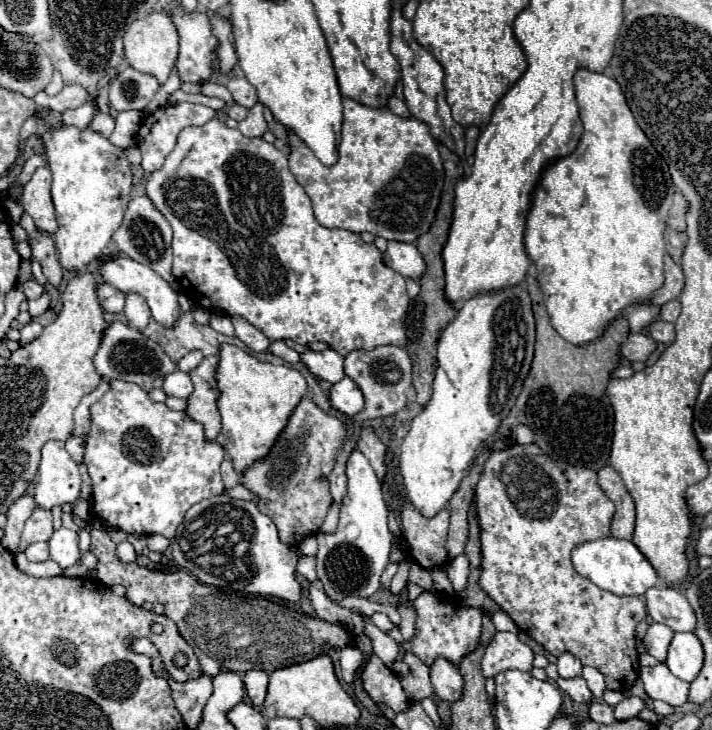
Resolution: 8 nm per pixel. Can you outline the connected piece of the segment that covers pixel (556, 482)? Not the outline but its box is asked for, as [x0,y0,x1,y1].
[475,444,647,690]

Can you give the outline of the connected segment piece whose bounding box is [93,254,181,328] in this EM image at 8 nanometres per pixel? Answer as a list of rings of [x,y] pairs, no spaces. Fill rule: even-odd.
[[[103,254],[103,256],[101,256],[101,264],[95,266],[93,272],[95,272],[95,274],[101,274],[101,278],[103,278],[107,284],[119,288],[119,290],[125,292],[125,294],[127,294],[127,292],[137,292],[137,294],[141,294],[141,296],[147,300],[153,318],[155,318],[161,326],[171,328],[171,326],[177,322],[177,318],[181,316],[177,292],[171,288],[169,282],[165,282],[161,276],[157,276],[157,272],[153,272],[149,266],[143,266],[143,264],[131,260],[131,258],[123,256],[123,254]]]

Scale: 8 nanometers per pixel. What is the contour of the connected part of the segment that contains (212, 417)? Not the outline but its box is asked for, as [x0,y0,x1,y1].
[187,356,221,440]

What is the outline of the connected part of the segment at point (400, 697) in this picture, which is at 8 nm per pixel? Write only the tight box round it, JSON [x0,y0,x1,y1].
[363,654,409,712]

